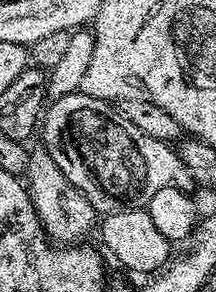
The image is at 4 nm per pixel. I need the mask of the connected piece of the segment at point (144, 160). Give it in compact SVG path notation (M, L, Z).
M83 93L67 95L61 99L53 99L47 104L42 115L42 131L44 127L43 150L54 157L54 163L70 181L90 201L90 205L98 213L134 209L135 207L147 208L148 202L158 193L158 189L167 187L193 186L191 173L186 165L169 144L158 141L154 137L142 133L138 125L126 121L126 117L109 100L95 99Z

